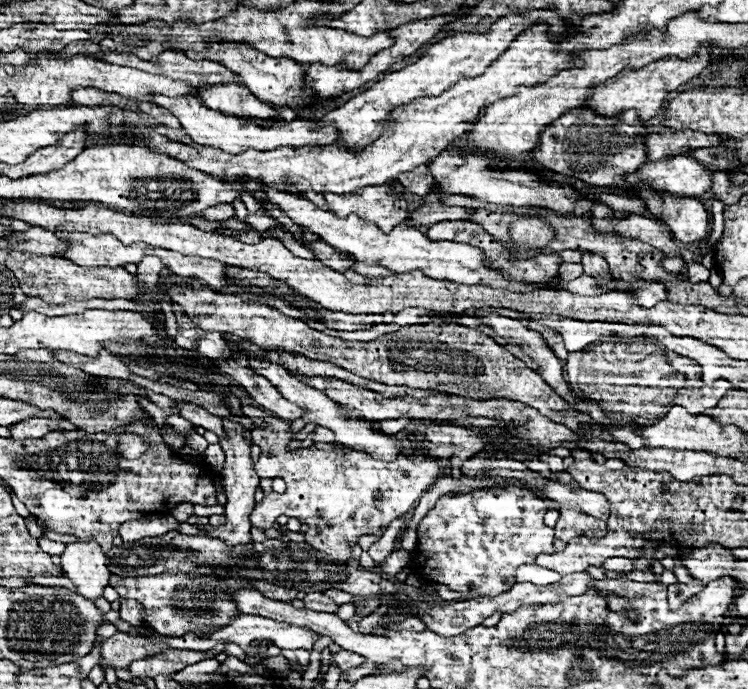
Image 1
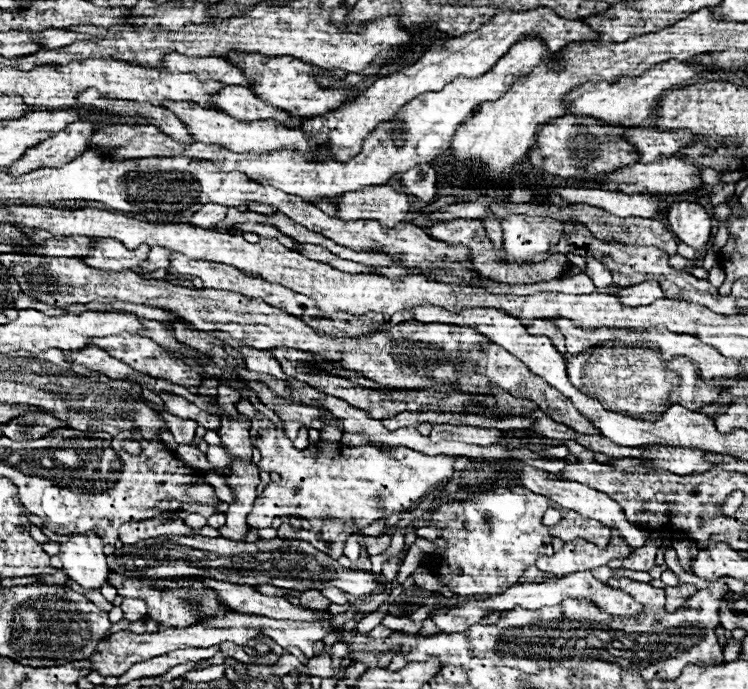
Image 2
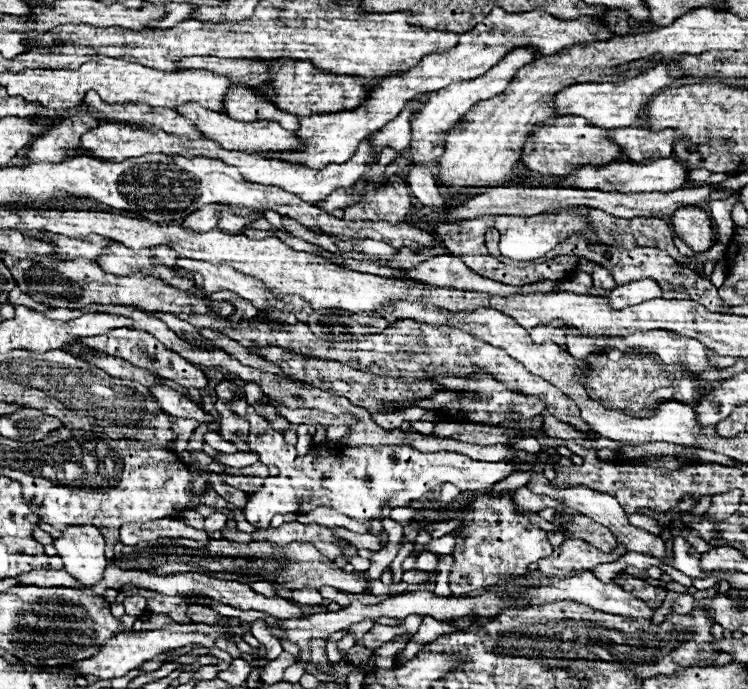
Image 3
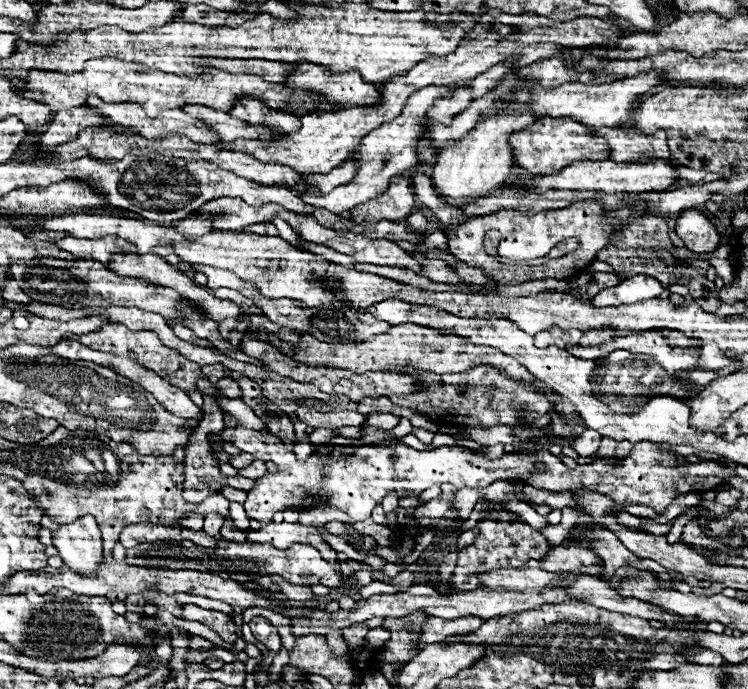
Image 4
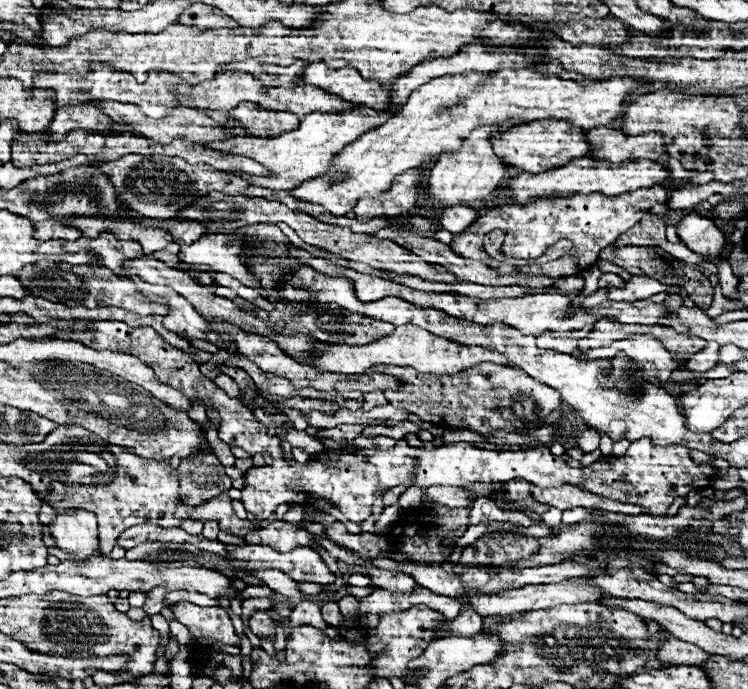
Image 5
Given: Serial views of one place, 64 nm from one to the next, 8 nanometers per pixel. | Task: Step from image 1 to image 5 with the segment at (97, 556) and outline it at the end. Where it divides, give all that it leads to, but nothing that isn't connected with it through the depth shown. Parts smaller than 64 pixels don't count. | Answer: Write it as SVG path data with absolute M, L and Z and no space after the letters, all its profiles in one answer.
M74 510L70 514L58 514L48 528L56 546L72 554L74 562L88 562L98 556L98 526L92 512Z

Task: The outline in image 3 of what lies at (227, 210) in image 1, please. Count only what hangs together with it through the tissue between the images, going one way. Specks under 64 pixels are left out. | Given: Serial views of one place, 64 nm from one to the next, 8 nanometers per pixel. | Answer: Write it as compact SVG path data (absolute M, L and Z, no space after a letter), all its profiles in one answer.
M210 204L210 206L200 208L200 210L194 212L192 216L184 218L182 226L190 228L190 230L202 230L202 232L208 232L208 230L216 228L218 222L220 222L220 210L218 210L216 204L214 204L214 206Z

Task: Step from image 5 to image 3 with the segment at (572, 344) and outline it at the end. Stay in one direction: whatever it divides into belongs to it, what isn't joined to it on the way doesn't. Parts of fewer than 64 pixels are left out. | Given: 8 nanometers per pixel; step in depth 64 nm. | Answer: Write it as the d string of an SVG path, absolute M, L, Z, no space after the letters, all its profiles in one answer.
M548 324L538 325L536 328L531 329L529 334L536 344L540 344L547 339L554 342L557 338L563 339L564 337L564 341L566 338L564 328L552 327Z

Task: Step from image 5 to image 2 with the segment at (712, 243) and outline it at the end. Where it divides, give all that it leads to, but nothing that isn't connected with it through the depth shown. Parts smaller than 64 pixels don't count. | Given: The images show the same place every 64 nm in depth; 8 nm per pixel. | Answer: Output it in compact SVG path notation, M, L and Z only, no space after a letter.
M672 202L668 208L664 206L664 216L676 234L676 238L696 250L704 248L710 232L712 232L712 220L708 212L696 204L696 202Z

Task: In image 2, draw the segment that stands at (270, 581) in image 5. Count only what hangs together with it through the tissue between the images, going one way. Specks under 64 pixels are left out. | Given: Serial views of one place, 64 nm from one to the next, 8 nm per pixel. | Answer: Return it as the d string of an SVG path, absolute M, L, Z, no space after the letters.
M304 592L300 596L300 602L304 608L310 608L310 610L328 610L332 604L326 596L322 596L322 592Z

